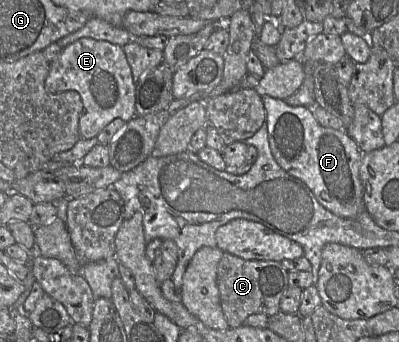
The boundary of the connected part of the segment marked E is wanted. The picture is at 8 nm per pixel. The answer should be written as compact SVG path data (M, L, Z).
M84 37L62 48L50 62L45 89L49 94L73 90L80 95L83 105L79 117L81 139L96 137L116 118L128 122L136 116L135 84L130 65L123 48L108 41Z

